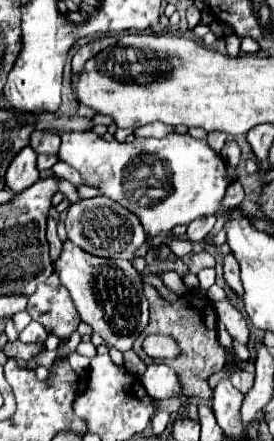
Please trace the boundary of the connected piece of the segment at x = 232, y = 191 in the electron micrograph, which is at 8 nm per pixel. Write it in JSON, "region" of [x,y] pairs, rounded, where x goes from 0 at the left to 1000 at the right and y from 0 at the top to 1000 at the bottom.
{"region":[[[858,410],[832,422],[810,465],[821,472],[865,469],[891,451],[891,442],[883,420],[869,410]]]}

